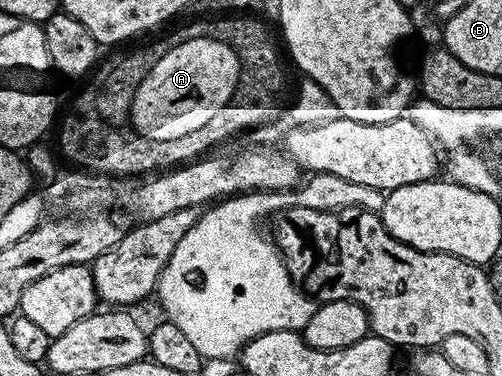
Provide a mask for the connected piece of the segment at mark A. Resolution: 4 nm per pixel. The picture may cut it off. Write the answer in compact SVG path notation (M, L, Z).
M217 37L185 39L176 45L140 81L132 101L129 122L133 130L156 141L172 141L192 133L216 117L238 88L238 58L229 42Z

